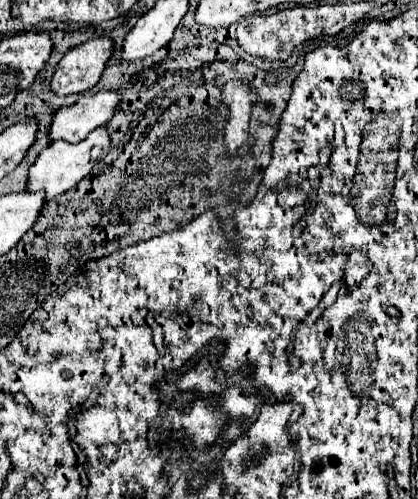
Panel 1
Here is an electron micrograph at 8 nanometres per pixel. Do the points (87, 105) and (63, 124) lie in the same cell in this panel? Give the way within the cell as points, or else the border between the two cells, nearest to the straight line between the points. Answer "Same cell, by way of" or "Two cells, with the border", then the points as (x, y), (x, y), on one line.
Same cell, by way of (79, 122)

